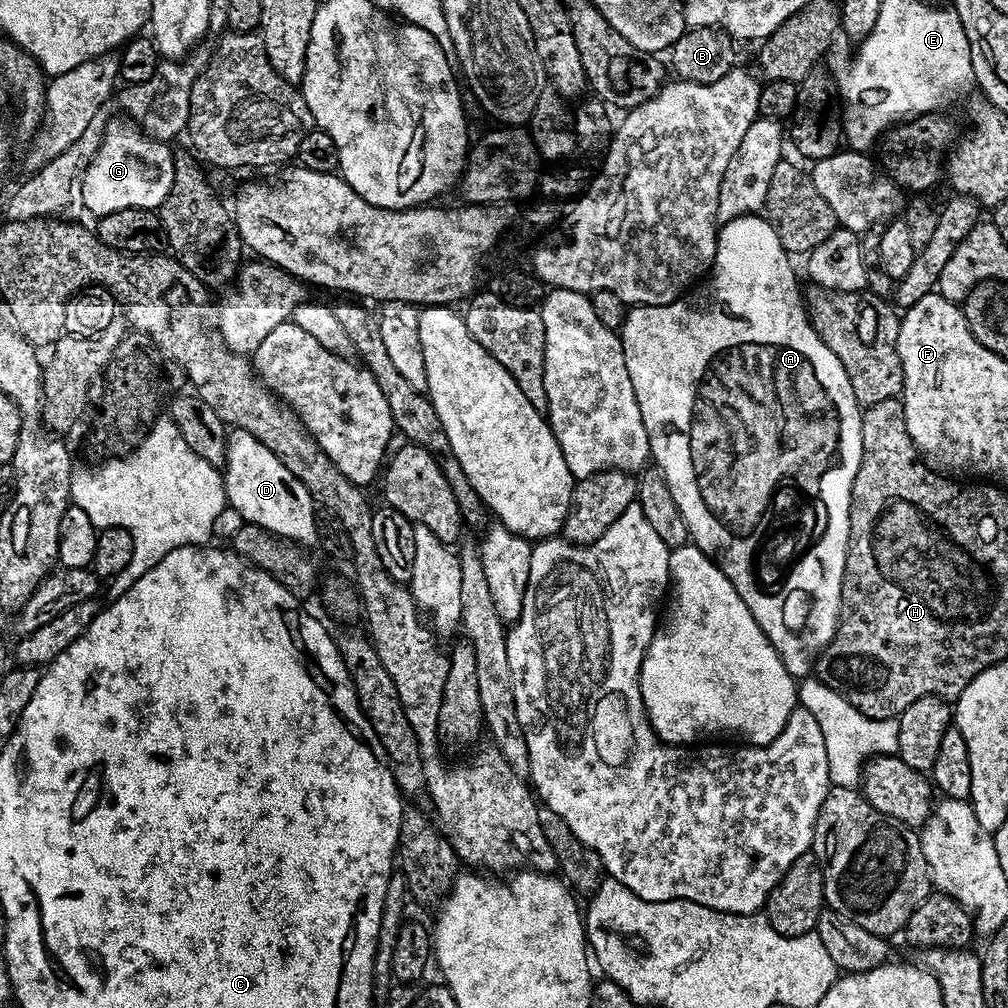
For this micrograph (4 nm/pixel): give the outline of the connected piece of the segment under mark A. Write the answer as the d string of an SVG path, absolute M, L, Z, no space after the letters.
M753 214L727 221L719 229L716 260L710 269L712 301L709 304L695 304L689 298L681 298L673 304L662 306L638 304L629 307L618 335L626 354L626 370L630 370L630 382L638 398L638 410L642 410L651 459L655 467L664 471L670 494L674 494L674 502L678 502L678 510L682 510L682 518L686 518L691 543L701 548L724 571L734 590L738 590L742 602L746 602L754 622L758 622L782 658L786 670L794 678L803 678L813 671L821 650L834 638L836 627L840 625L840 595L848 553L852 483L858 474L864 451L861 405L854 398L854 390L842 362L834 350L818 338L814 326L808 321L806 300L788 260L791 260L790 254L782 246L771 220Z

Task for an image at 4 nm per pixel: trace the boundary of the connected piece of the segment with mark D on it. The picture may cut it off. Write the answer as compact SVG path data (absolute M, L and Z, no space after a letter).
M241 428L229 431L228 455L222 468L222 475L227 507L238 510L238 514L242 514L245 522L262 526L275 536L282 536L285 540L291 540L301 546L317 543L318 508L312 503L312 495L308 493L306 486L302 486L302 482L298 482L298 478L294 478L294 474L290 474L290 470L286 470L284 463L273 452L266 450L266 446L262 446L262 442L254 438L254 434Z

